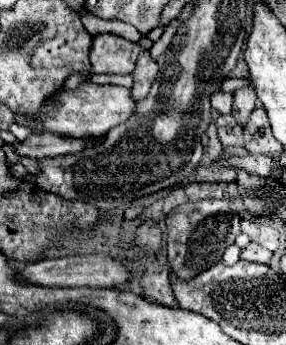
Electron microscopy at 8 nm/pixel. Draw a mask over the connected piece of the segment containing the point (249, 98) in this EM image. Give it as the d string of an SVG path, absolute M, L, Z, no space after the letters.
M243 86L233 92L233 116L235 120L245 126L249 120L249 114L257 106L257 92L253 86Z

